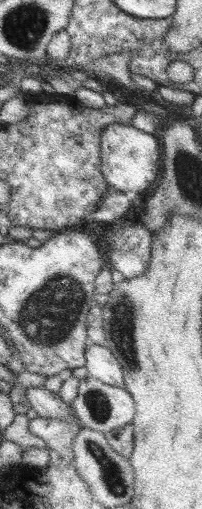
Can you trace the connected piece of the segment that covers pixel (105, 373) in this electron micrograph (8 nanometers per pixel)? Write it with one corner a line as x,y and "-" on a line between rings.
88,343
84,350
86,376
109,386
123,387
124,379
118,361
105,346

